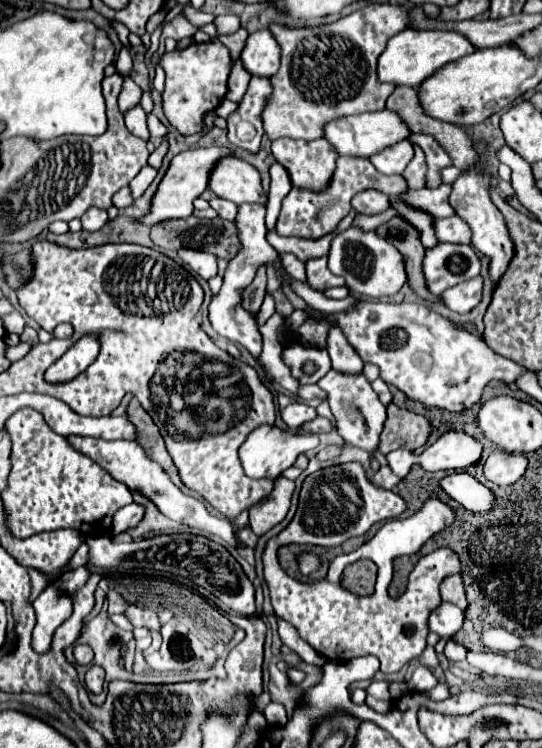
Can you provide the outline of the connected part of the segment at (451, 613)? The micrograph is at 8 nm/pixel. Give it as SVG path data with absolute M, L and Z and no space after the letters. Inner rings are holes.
M441 603L439 609L431 613L429 629L445 639L451 639L463 625L463 611L451 603Z

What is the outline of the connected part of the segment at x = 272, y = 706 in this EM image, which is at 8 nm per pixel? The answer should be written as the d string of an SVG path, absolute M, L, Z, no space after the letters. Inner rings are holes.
M269 703L269 707L265 707L265 719L269 725L277 725L283 727L287 723L287 711L283 703Z

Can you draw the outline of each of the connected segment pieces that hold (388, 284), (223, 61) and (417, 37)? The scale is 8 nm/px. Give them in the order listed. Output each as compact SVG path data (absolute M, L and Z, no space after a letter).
M349 227L345 233L341 233L333 239L331 251L329 251L329 269L335 275L345 277L347 287L351 291L361 293L371 299L391 297L391 295L399 293L399 289L407 281L401 253L389 241L381 239L375 231L363 233L357 227Z
M221 41L191 43L187 49L165 53L161 65L167 73L163 91L163 113L181 135L203 131L203 117L215 111L227 95L227 79L231 73L231 53Z
M405 29L389 39L385 51L379 57L379 81L389 81L397 85L407 87L419 87L425 79L429 79L437 69L443 65L457 61L465 55L471 55L475 47L465 35L459 35L457 31L435 31L435 29Z

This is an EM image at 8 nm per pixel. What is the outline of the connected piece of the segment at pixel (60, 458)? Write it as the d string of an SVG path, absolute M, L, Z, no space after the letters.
M19 409L15 411L7 423L5 423L13 449L11 449L11 473L9 473L9 483L7 489L3 491L3 507L7 515L7 527L13 537L25 539L35 533L43 531L55 531L55 529L79 529L81 525L91 525L101 521L105 527L111 525L111 517L115 511L123 505L133 503L131 491L123 487L123 483L111 479L95 461L91 461L87 455L77 451L67 439L61 435L55 435L49 425L45 423L43 415L37 413L35 409Z

